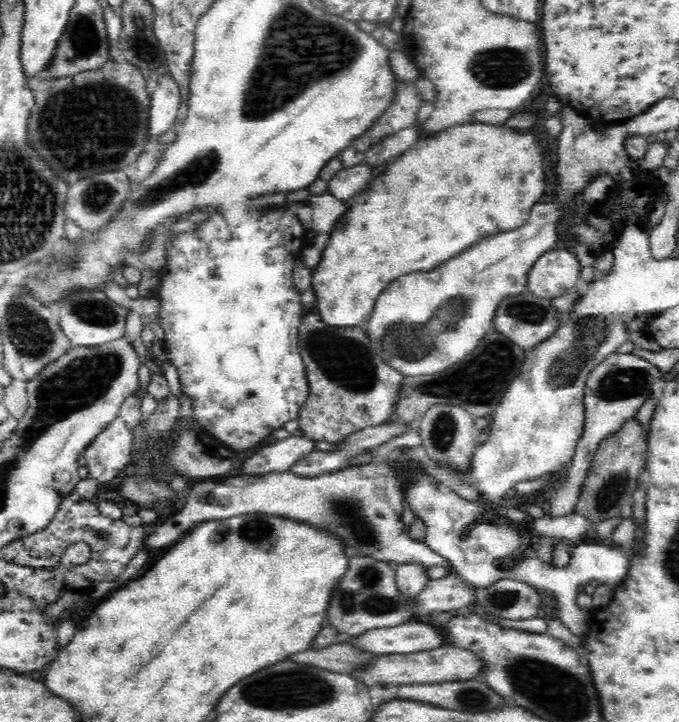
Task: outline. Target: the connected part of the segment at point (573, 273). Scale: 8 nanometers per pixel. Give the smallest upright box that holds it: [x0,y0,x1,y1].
[527,250,581,298]

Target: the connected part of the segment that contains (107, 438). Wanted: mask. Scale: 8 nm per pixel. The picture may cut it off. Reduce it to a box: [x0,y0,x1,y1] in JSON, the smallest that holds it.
[84,418,132,483]

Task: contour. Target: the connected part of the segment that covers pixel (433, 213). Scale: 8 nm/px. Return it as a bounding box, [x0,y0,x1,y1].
[311,121,546,326]

